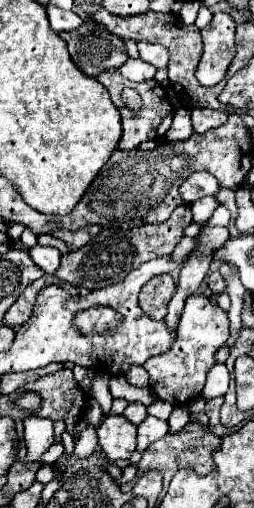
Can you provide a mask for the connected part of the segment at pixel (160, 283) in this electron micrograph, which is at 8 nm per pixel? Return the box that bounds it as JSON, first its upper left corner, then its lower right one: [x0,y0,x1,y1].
[139,274,175,321]

